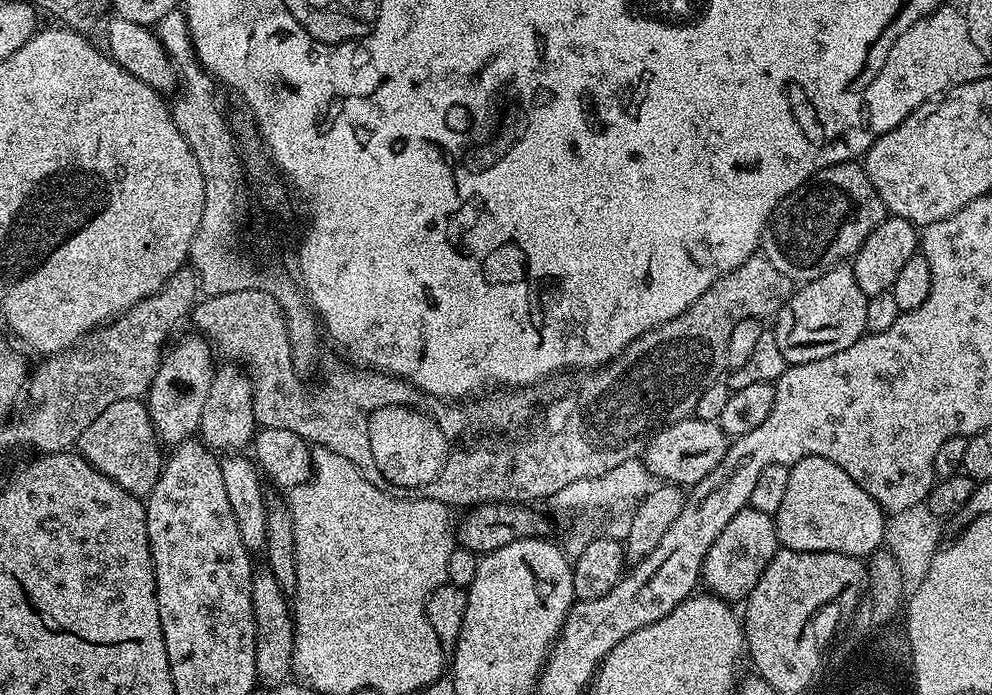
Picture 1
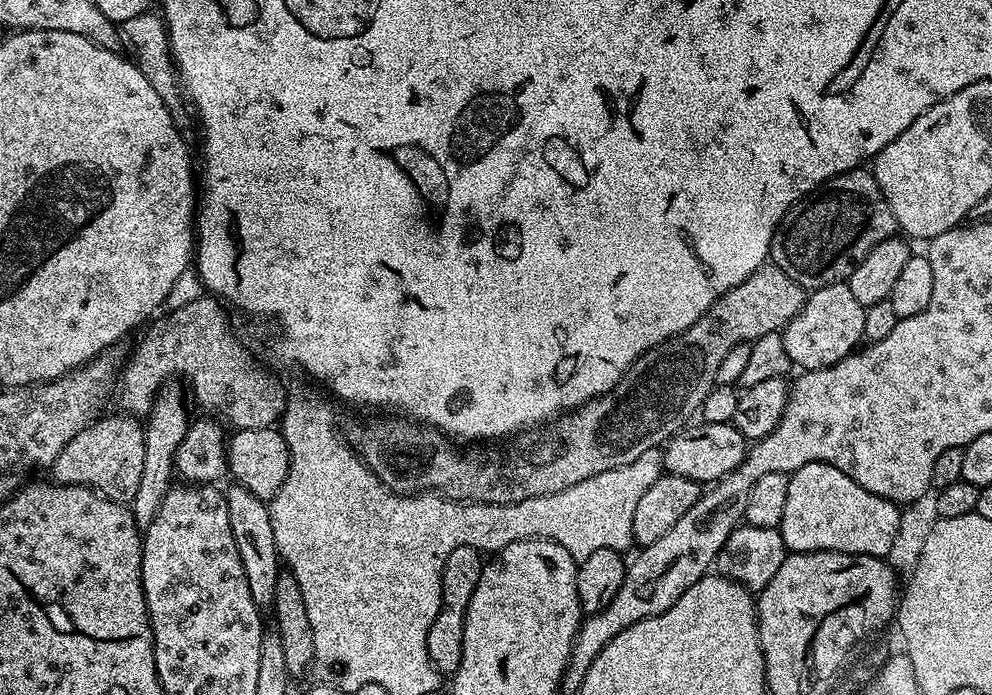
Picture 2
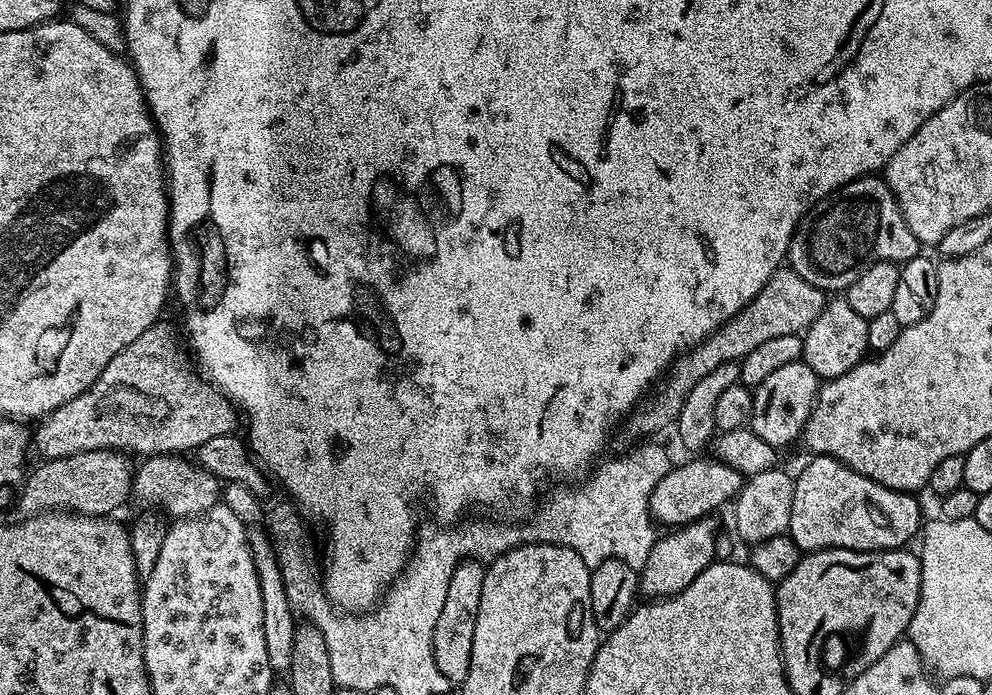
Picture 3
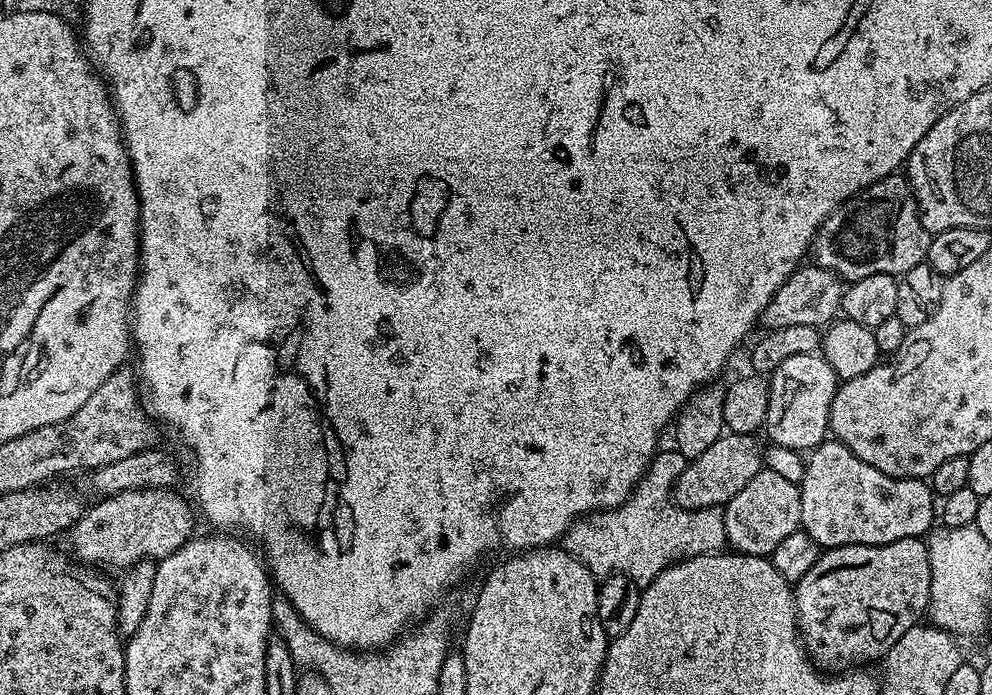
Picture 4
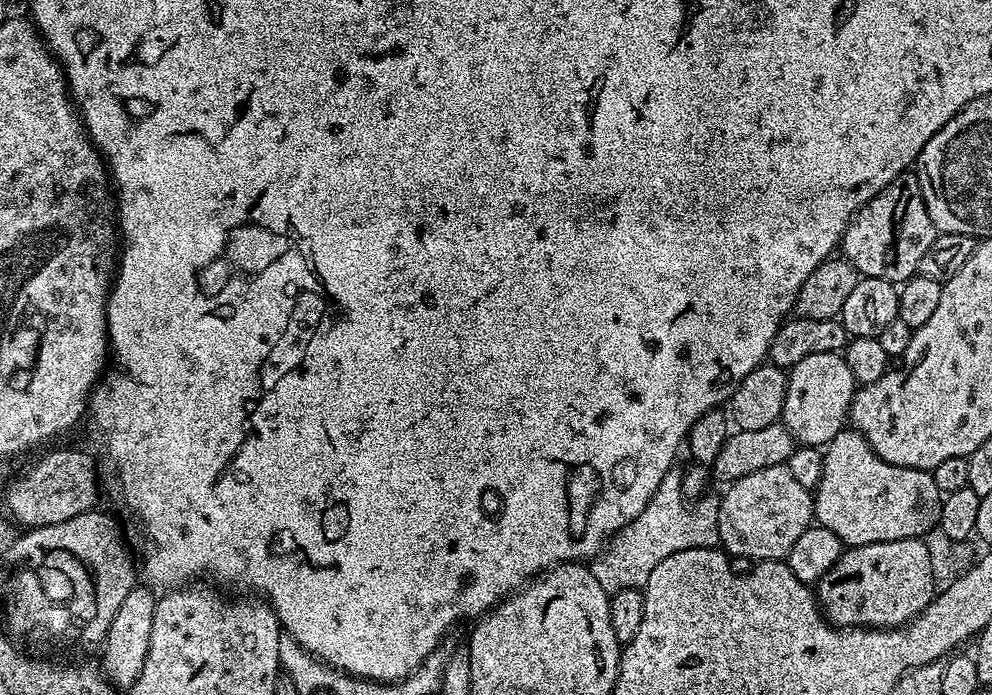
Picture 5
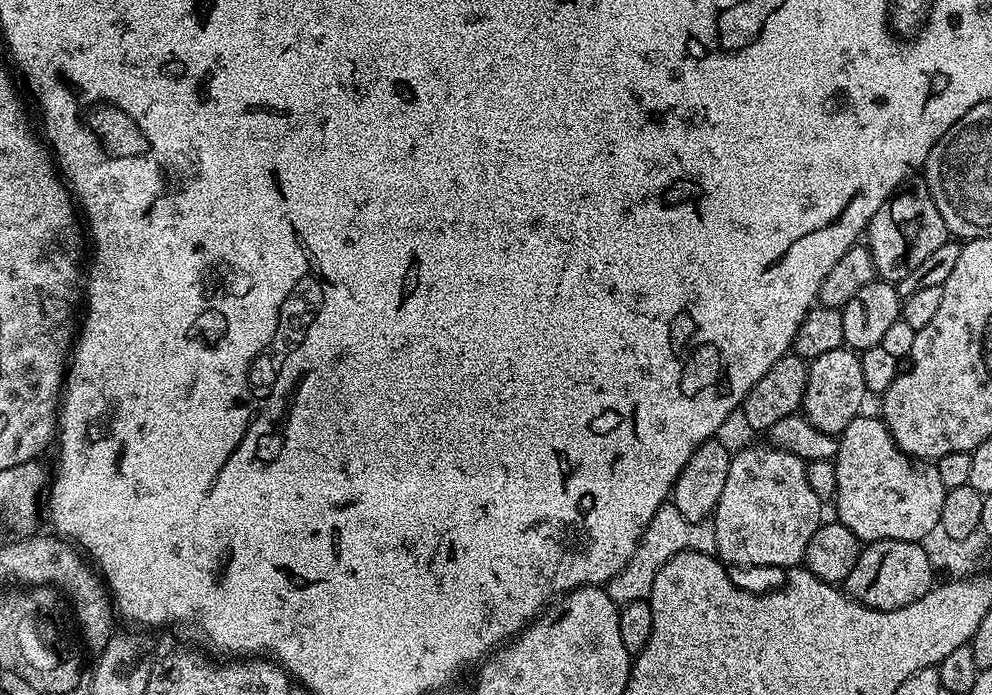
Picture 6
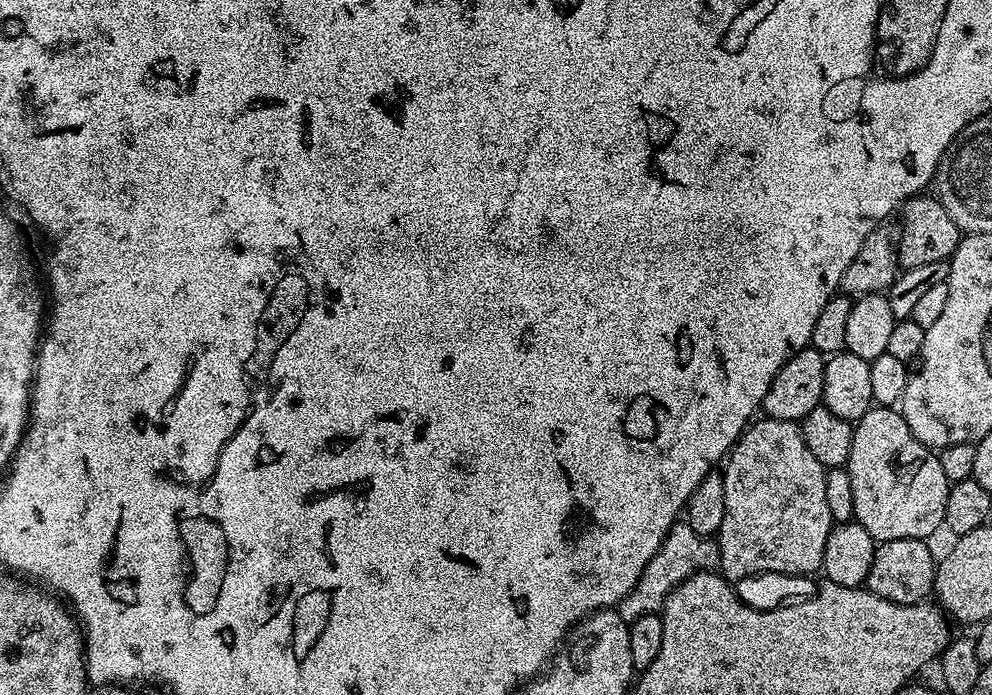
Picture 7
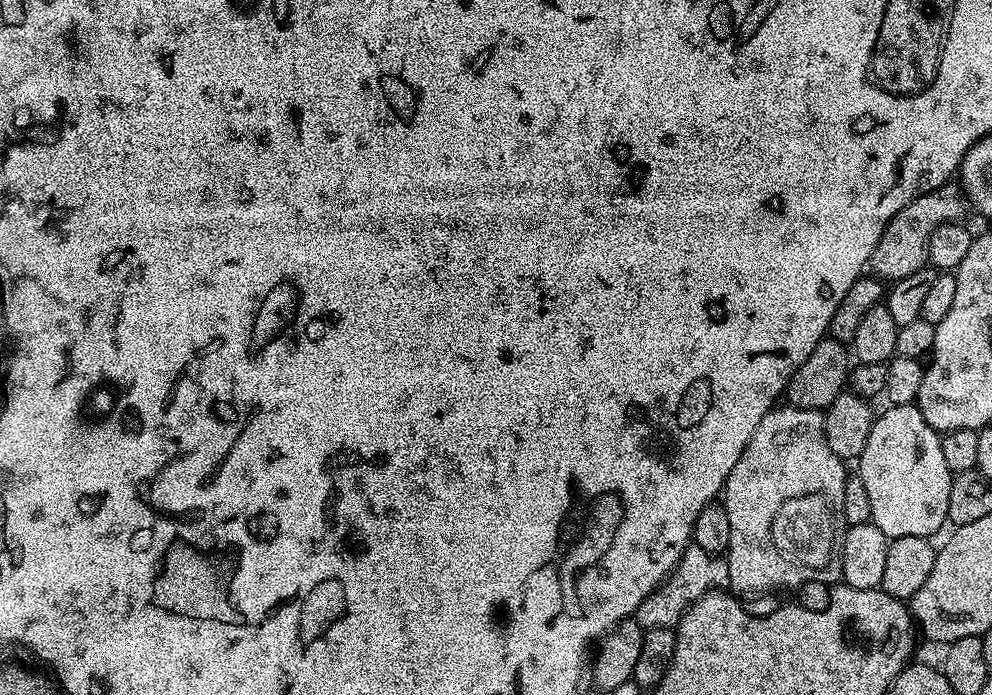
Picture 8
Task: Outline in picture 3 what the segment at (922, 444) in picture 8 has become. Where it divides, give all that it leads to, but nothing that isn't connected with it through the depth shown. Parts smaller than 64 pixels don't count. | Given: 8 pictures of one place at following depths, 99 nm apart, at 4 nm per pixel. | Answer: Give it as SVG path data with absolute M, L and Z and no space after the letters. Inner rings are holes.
M813 455L794 480L788 532L801 553L822 548L885 552L915 541L922 528L920 504L910 492L899 492L874 482L832 456Z

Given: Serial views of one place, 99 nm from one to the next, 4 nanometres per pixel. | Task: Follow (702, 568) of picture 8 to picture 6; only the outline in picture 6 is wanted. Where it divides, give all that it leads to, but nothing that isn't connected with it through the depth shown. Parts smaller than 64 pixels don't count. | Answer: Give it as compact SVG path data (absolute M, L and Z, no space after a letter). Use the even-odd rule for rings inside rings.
M665 502L658 510L658 514L654 514L648 529L640 535L640 541L628 565L613 580L608 581L606 585L608 597L617 606L647 600L654 586L654 578L658 578L658 570L662 570L662 566L666 562L670 562L670 558L674 558L674 554L679 552L706 552L712 554L715 553L715 550L714 526L710 522L703 524L686 522L686 518L682 518L682 514L678 514L678 510L671 502Z

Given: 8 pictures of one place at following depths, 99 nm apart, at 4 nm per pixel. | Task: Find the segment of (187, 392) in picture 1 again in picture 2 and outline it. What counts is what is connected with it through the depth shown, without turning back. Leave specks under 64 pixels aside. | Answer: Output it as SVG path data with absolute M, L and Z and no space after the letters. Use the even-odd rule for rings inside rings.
M170 386L163 387L154 399L152 409L147 415L144 424L143 476L138 486L138 492L137 494L134 494L134 498L132 499L132 503L130 505L132 509L132 516L136 519L136 525L138 525L138 527L142 530L148 528L150 526L150 522L154 522L154 518L160 509L162 498L165 497L168 489L172 486L170 478L171 476L174 476L176 450L185 438L185 434L188 432L189 423L188 417L186 418L184 400L180 396L179 390L176 388L170 388Z

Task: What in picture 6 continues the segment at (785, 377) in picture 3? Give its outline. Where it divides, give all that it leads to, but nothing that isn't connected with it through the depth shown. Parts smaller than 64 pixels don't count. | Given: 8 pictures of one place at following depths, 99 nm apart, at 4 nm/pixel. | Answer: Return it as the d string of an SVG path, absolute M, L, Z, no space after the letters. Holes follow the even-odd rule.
M845 346L838 350L829 350L814 358L808 365L808 381L802 405L802 415L818 430L839 437L850 426L855 416L861 415L864 399L869 395L866 382L862 382L862 362L859 355Z

